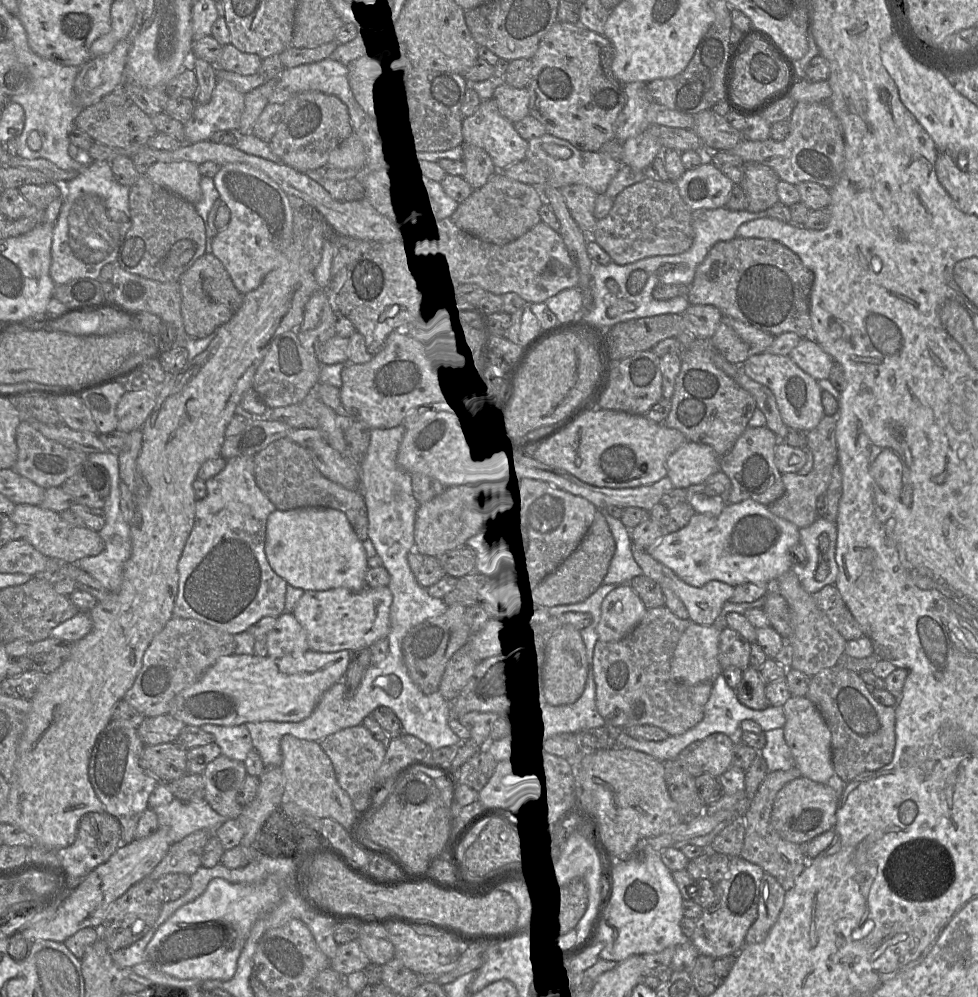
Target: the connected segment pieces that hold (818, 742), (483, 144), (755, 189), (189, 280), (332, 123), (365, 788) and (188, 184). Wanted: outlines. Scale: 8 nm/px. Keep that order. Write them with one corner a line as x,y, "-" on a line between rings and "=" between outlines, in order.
791,696
783,705
786,722
784,738
801,775
819,783
830,783
835,771
832,764
831,732
816,706
806,696
=
493,98
481,101
475,113
462,120
462,136
464,143
486,151
498,171
526,159
528,142
519,136
513,123
502,116
=
745,163
743,181
738,184
744,190
748,205
747,211
756,213
765,211
779,202
776,187
779,177
766,165
=
205,253
179,279
181,289
181,315
185,332
194,339
202,339
214,333
230,321
243,304
244,295
234,286
233,281
213,254
=
307,91
295,95
283,105
282,120
269,145
282,163
299,172
325,167
330,153
353,134
348,108
334,95
=
362,724
342,729
327,736
323,740
320,740
319,743
333,764
339,785
347,792
351,799
353,800
357,796
361,795
361,793
367,792
369,793
371,799
371,789
373,788
375,773
380,768
386,755
386,747
383,745
383,743
375,739
371,732
=
156,162
146,173
154,183
196,204
202,197
199,165
188,162

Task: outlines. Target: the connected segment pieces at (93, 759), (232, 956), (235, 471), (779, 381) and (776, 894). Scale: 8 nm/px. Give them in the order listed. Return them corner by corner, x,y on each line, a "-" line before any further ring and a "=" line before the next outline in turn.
111,720
98,736
89,761
89,780
105,812
119,821
122,844
134,840
139,818
148,808
149,796
159,783
139,764
144,748
136,728
126,721
=
215,878
211,880
203,892
198,898
194,901
185,904
184,906
177,909
155,932
154,936
148,943
146,947
146,961
152,964
157,970
164,972
170,976
173,976
178,979
198,979
201,981
205,980
221,980
228,981
230,980
237,968
237,961
239,955
249,937
250,931
255,924
255,922
262,917
264,914
270,912
275,905
280,900
280,888
278,883
274,879
266,879
265,881
257,884
239,884
239,883
229,883
223,879
=
239,456
226,461
225,468
205,481
207,494
195,502
194,525
178,562
178,592
173,616
196,619
218,630
236,635
260,619
284,612
287,582
270,567
265,553
266,526
275,505
255,481
254,457
=
763,352
750,356
741,367
752,380
768,387
773,393
781,419
786,426
805,433
814,429
825,415
821,403
821,388
817,380
805,373
789,355
=
764,872
757,918
747,931
744,944
755,944
765,940
778,919
784,904
785,893
781,884
771,874

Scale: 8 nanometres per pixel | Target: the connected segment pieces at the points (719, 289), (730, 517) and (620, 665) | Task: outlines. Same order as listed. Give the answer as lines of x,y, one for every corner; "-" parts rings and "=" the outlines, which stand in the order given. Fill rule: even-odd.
735,237
713,245
705,259
697,266
686,296
691,305
712,305
723,316
739,320
772,336
794,332
805,338
811,333
809,299
812,284
813,273
798,255
785,245
771,239
-
713,264
718,266
718,276
716,279
709,279
708,271
=
746,499
728,504
718,516
695,513
685,527
673,533
664,533
655,545
645,550
690,586
702,587
711,580
717,580
736,587
748,582
777,581
792,569
790,549
798,543
800,533
797,526
774,515
767,506
=
667,607
649,608
642,620
623,639
617,642
598,640
594,647
592,670
596,684
595,703
599,714
606,718
615,709
621,709
629,719
629,725
653,725
663,729
669,736
681,735
699,723
709,699
711,682
688,684
671,677
671,660
677,643
690,625
690,619
680,619

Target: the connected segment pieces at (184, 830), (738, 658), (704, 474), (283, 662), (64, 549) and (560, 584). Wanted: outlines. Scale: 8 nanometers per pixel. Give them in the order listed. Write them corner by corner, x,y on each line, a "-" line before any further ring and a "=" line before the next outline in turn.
174,798
169,804
153,808
159,827
169,828
170,844
198,830
213,832
227,818
218,814
204,799
196,802
=
724,627
719,637
718,661
722,669
750,666
750,643
737,631
=
687,441
667,457
667,477
674,488
687,489
719,471
719,459
710,446
=
308,649
303,654
283,657
252,655
228,655
220,657
194,683
183,689
174,699
169,714
187,726
204,724
237,726
250,722
300,722
309,717
322,695
334,684
342,681
352,660
348,650
316,652
=
18,504
10,519
17,526
19,536
28,541
43,555
66,563
77,563
84,557
96,556
104,549
104,542
98,532
85,526
74,526
60,516
60,513
29,504
=
597,509
593,522
577,548
551,571
526,598
526,603
537,608
552,608
582,602
603,583
611,559
615,553
615,541
602,511

